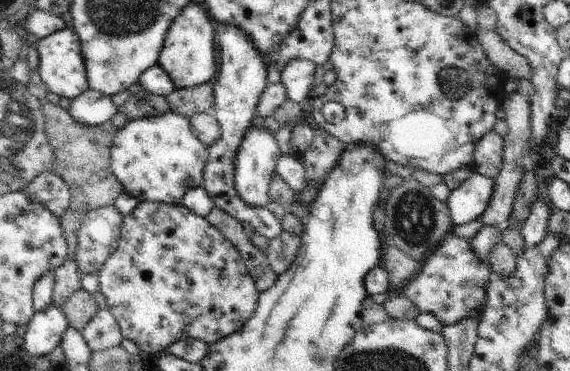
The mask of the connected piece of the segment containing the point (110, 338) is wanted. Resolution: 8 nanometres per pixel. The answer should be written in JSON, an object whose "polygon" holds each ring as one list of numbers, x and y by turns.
{"polygon":[[108,308,99,309,81,333,93,353,120,347,123,339,120,327]]}

